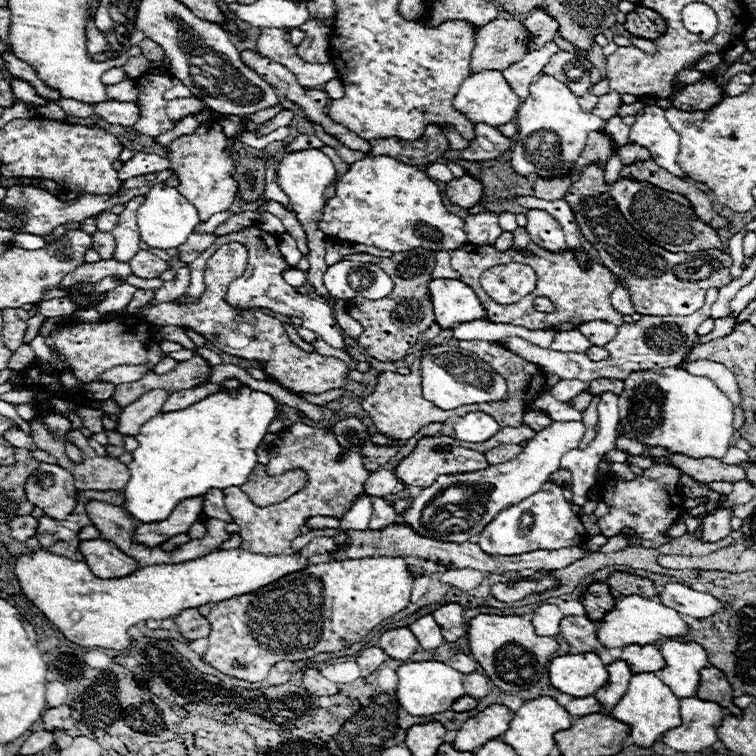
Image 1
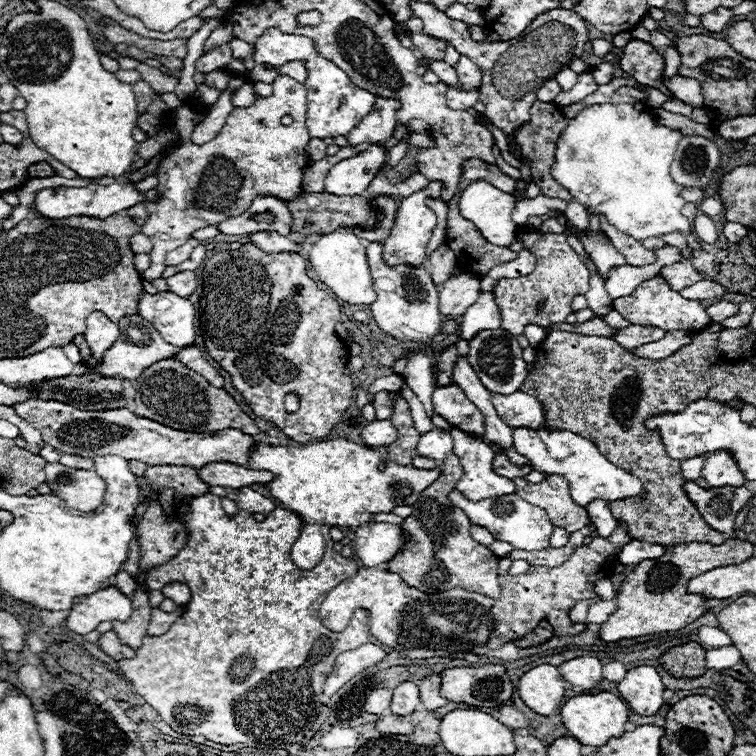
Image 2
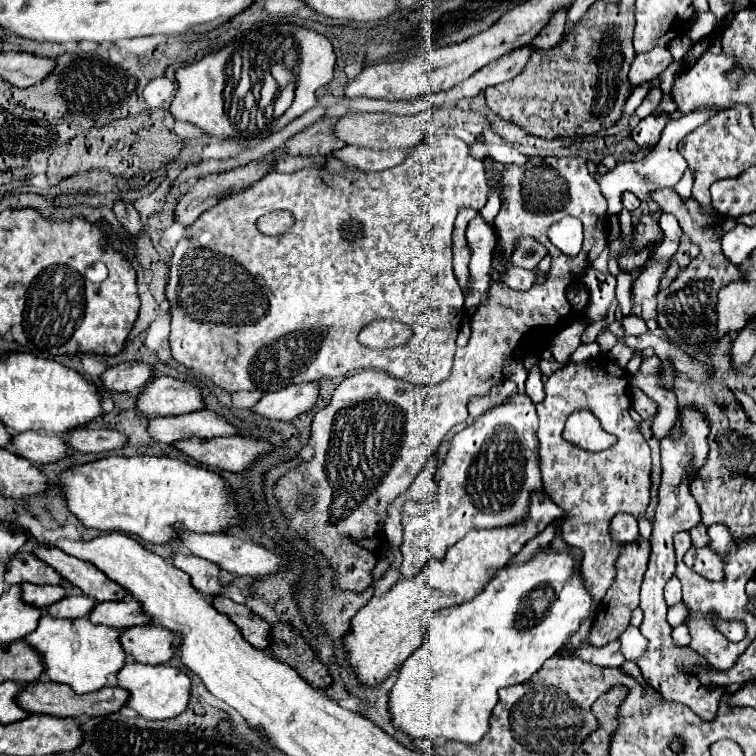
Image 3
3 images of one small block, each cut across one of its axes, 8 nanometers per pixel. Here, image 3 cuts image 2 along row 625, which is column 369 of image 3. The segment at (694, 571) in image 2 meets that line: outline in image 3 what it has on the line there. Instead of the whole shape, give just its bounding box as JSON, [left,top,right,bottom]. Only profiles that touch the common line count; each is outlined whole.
[342,494,562,686]

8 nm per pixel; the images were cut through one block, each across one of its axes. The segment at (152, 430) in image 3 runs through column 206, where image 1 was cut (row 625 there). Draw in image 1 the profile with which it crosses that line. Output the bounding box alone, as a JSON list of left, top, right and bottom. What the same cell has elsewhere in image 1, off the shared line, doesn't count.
[410,614,444,650]

